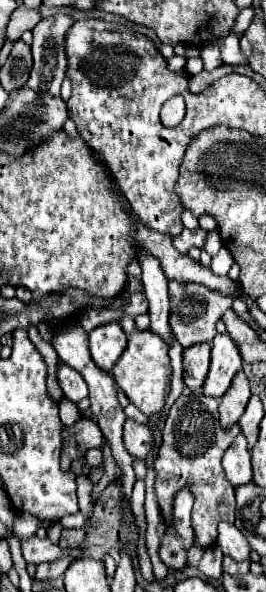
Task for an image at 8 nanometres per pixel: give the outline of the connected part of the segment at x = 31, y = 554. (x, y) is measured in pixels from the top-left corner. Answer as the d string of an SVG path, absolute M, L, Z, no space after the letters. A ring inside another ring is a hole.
M36 535L30 539L18 537L18 541L22 545L22 557L34 565L44 561L56 561L62 555L70 555L72 559L78 559L84 555L80 549L60 549L58 545L52 545L50 539L38 539Z

